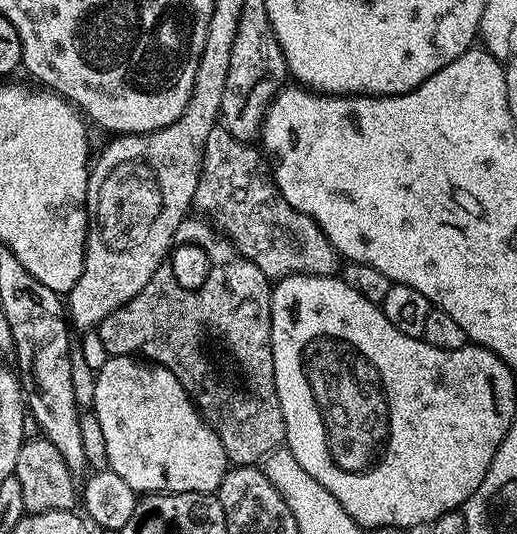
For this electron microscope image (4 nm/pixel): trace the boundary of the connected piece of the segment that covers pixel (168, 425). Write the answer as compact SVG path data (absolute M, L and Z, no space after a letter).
M115 355L106 358L104 365L95 373L94 379L97 380L93 383L93 407L91 407L91 411L92 414L99 417L99 429L103 429L103 438L107 441L108 470L119 473L119 477L123 477L123 481L127 481L127 485L131 485L131 489L138 493L216 492L217 486L223 481L225 472L231 466L229 458L226 457L225 450L223 449L223 441L219 441L213 426L205 422L205 417L198 411L197 404L190 399L183 389L179 377L175 377L175 373L171 373L171 369L160 367L159 364L146 361L141 357Z

